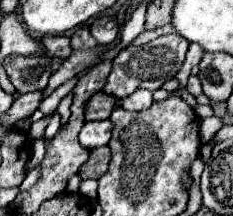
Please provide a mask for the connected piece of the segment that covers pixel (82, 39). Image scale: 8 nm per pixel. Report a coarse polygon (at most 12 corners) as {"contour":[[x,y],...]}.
{"contour":[[79,26],[71,36],[75,50],[97,46],[89,26]]}

